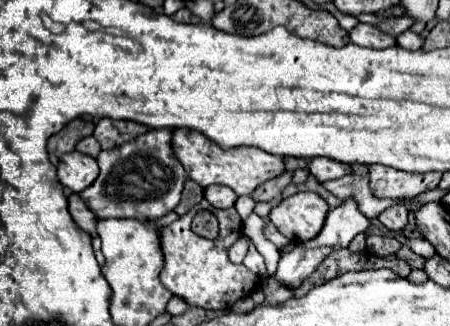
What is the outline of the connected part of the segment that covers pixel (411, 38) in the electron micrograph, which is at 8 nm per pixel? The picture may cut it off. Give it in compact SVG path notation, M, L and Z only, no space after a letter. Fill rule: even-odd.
M410 29L401 33L396 38L397 44L408 50L418 50L422 47L424 39L420 34L417 34Z

